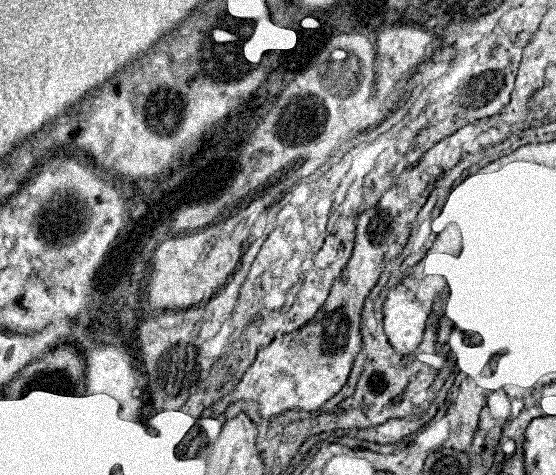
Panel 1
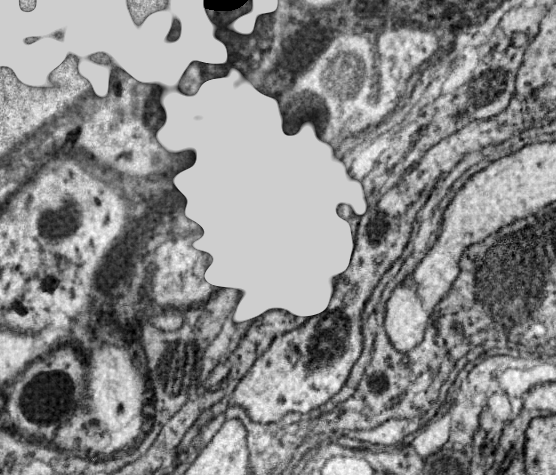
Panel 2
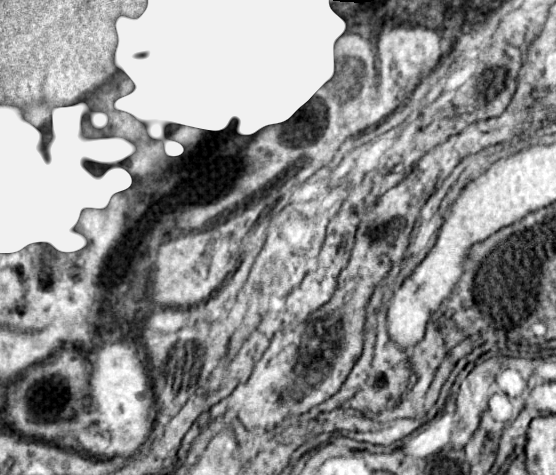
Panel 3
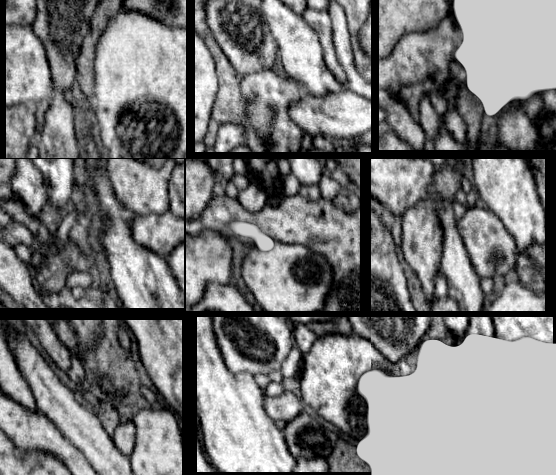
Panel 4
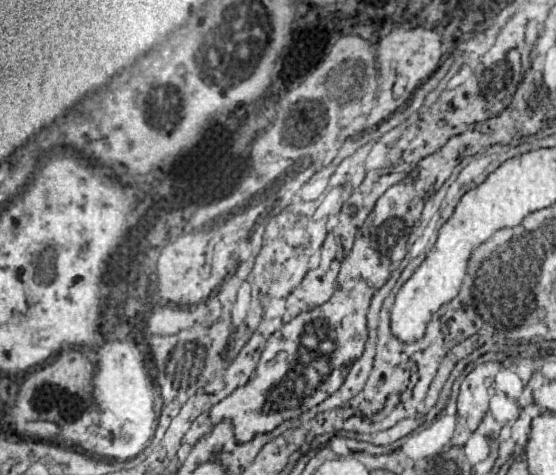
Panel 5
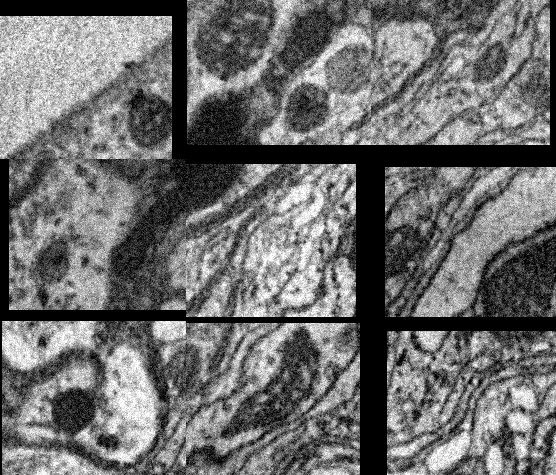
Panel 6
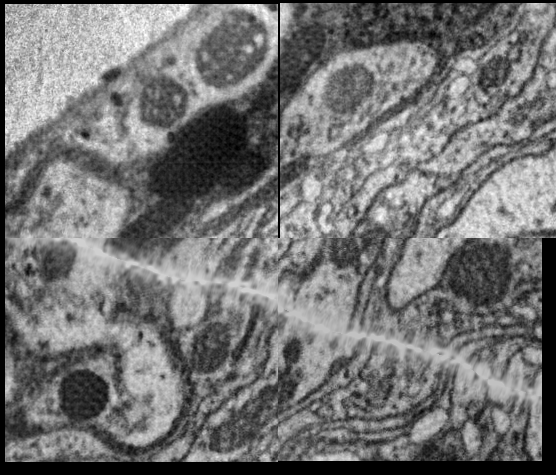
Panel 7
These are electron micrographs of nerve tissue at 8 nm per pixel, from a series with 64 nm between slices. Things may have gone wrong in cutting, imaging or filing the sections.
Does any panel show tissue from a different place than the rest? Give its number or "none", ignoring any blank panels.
4

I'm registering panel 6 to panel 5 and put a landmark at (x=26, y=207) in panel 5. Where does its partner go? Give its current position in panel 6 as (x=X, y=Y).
(x=34, y=200)

